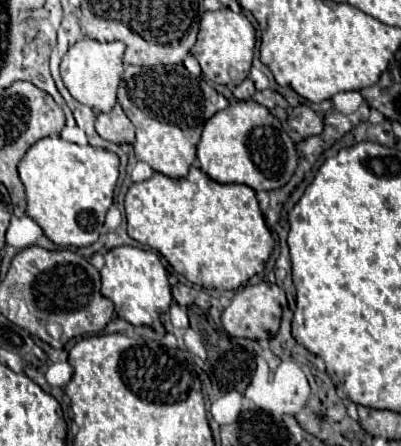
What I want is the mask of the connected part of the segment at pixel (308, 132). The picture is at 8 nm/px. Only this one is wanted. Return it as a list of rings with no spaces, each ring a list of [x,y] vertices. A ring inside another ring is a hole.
[[[297,105],[289,111],[287,123],[293,131],[297,131],[301,137],[319,135],[323,131],[323,119],[307,105]]]

